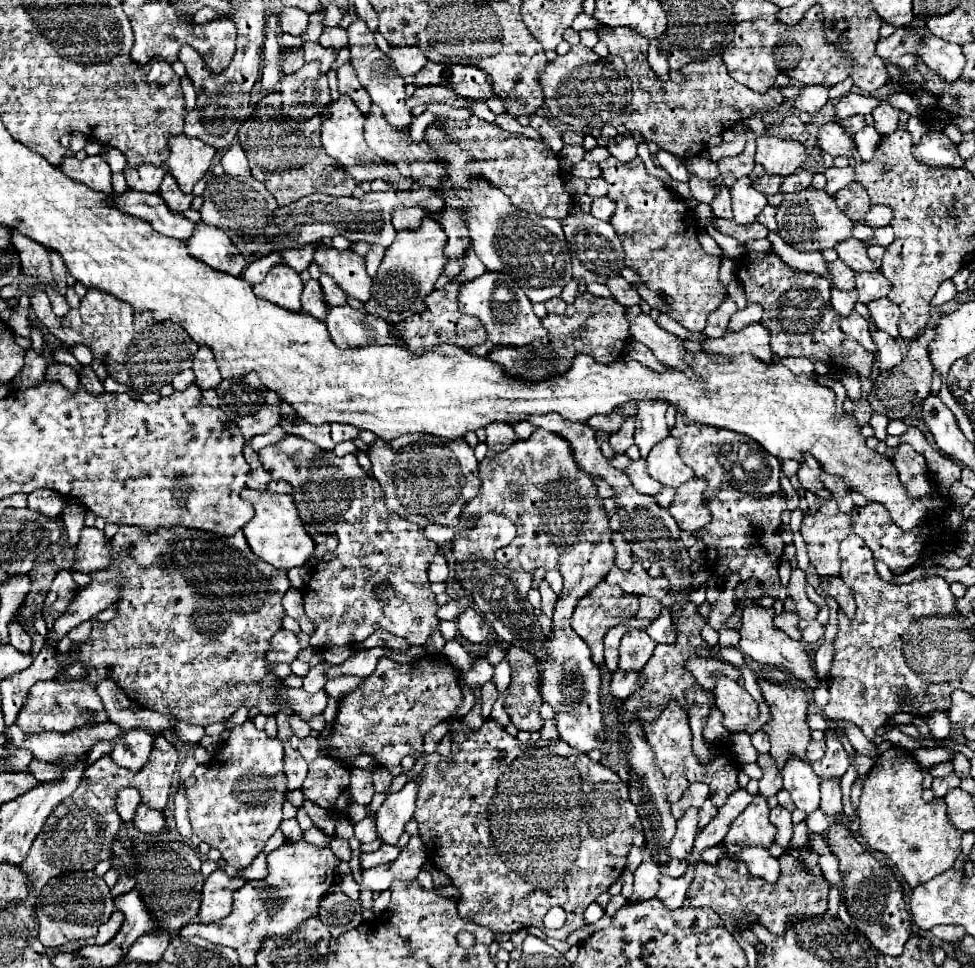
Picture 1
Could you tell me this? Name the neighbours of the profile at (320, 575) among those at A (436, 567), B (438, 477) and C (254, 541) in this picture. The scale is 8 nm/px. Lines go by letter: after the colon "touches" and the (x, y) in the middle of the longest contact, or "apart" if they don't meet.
A: touches (428, 567)
B: touches (393, 511)
C: touches (296, 510)

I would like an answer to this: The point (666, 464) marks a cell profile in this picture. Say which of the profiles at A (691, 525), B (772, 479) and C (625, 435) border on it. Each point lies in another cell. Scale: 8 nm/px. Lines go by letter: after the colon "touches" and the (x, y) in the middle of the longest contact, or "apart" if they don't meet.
A: touches (685, 481)
B: touches (680, 454)
C: apart

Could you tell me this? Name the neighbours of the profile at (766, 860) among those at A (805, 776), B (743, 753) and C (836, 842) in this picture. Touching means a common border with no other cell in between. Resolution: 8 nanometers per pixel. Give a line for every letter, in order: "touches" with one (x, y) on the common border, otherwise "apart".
A: apart
B: apart
C: apart

